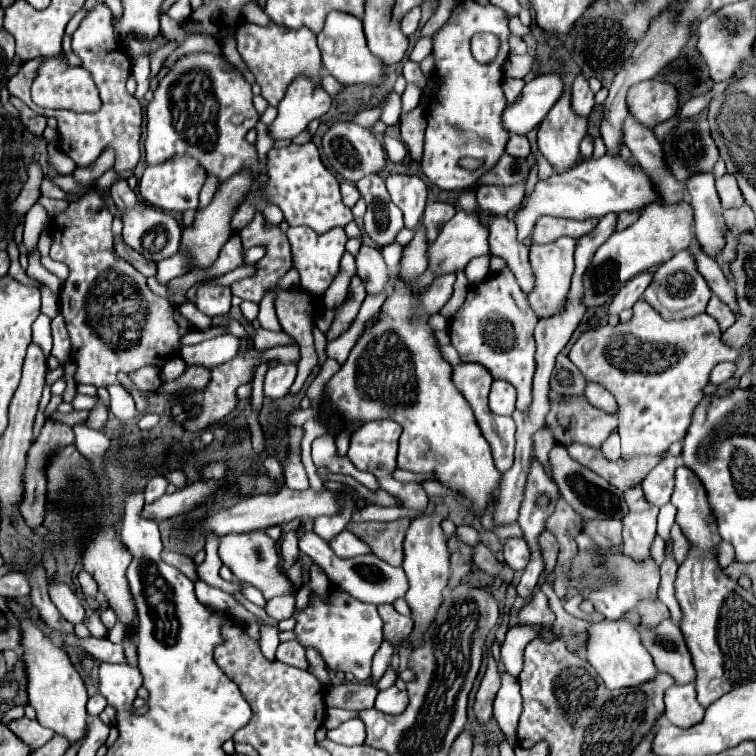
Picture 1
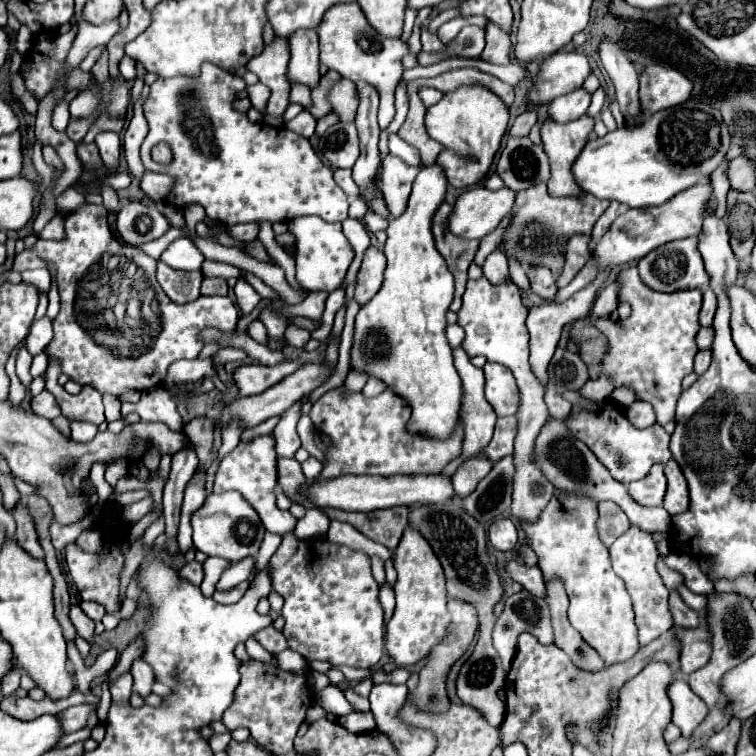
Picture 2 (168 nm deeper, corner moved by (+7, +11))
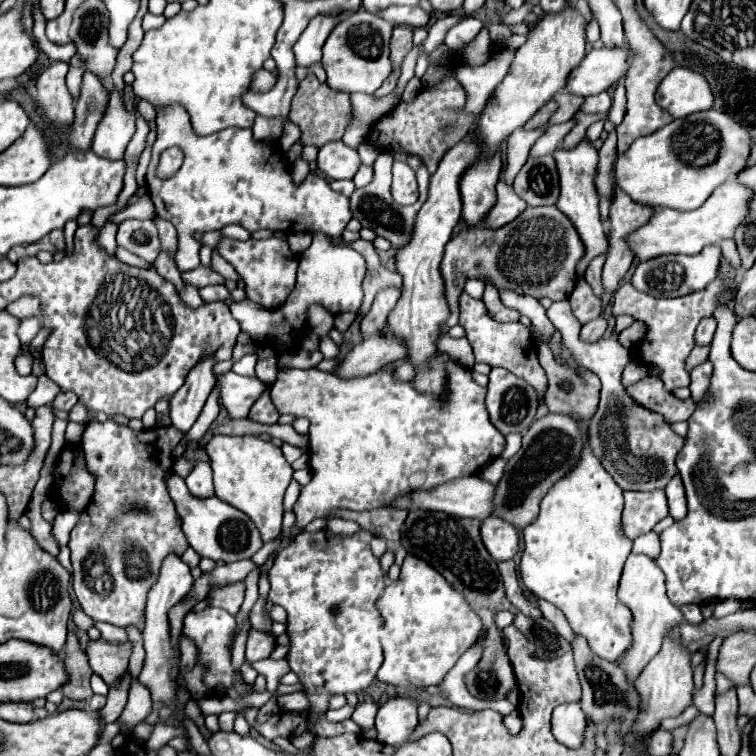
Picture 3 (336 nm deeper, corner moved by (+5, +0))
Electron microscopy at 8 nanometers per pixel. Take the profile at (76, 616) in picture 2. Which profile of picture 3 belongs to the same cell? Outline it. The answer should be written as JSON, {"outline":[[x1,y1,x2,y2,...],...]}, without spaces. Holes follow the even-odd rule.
{"outline":[[104,640,88,644,88,660,92,670,108,684,116,686,128,670,128,658,132,654,132,642,110,644]]}

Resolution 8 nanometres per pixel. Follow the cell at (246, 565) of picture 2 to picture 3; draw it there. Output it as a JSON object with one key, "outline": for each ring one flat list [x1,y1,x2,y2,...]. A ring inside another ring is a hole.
{"outline":[[448,360,446,362,446,392,440,394,440,396,434,396,434,394,422,394,418,392,412,382,400,382,396,376,394,376,394,370,386,370,386,368,380,368,378,372,370,374,370,376,362,376,362,378,340,378,336,376,334,372,322,372,318,368,308,368,308,370,296,370,296,368,290,368,290,370,282,370,278,372,278,378,274,382,274,386,270,386,270,396,272,396,272,402,276,406,276,410,280,414,290,414,294,418,302,418,306,416,310,420,310,470,312,470,312,480,302,488,300,492,300,498,298,502,294,504,294,514,296,514,296,524,294,524,294,532,292,532,292,540,284,540,282,534,264,544,264,548,258,550,258,554,252,556,252,560,260,566,264,564,274,552,280,552,282,548,290,546,294,542,294,536,298,532,304,530,304,526,314,520,314,518,328,518,332,510,338,510,338,508,346,508,346,510,356,510,356,512,364,512,364,510,376,510,376,508,382,508,382,506,390,506,398,496,406,496,406,492,416,492,416,490,428,490,430,484,402,484,402,482,452,482,456,478,462,478,462,476,474,476,478,474,480,468,484,468,488,462,492,462,494,458,498,458,502,452,504,452,504,446,506,446,506,440,504,436,492,426,490,418,488,418,488,412,486,412,486,406,484,406,484,396,486,396,486,388,478,386,474,380,472,380,472,372,454,362,454,360]]}

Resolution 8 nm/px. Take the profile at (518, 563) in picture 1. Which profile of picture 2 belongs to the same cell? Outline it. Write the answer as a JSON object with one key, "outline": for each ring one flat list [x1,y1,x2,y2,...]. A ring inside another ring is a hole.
{"outline":[[498,519,490,525,488,529,488,537,490,543,498,549,498,551,510,551,514,549,516,541,518,541,518,533,516,533,516,525,510,519]]}

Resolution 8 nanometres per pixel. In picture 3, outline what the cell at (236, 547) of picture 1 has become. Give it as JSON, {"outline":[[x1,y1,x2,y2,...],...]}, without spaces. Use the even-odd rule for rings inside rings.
{"outline":[[178,474,170,476,170,498,176,504,182,522,188,526,190,546,202,558,212,558,216,562,218,560,234,562,234,560,252,558,252,554,262,548,260,534,258,534,256,526,252,524,252,520,244,512,240,512,234,506,218,500,216,496,198,498,198,496,190,494,190,490,186,488,186,482]]}

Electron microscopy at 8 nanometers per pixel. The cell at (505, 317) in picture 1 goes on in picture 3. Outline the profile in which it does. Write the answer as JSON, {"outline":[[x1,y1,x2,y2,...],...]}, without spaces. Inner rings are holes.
{"outline":[[466,292,460,294,460,326,466,328,466,338,470,346,474,348,476,362,484,362,488,366,502,366,516,376,522,376,528,384,532,384,540,396,544,398,546,392,546,374,542,372,542,366,538,364,536,358,536,342,530,336,530,330,522,326,520,322,510,322,502,324,490,318,486,306,482,300,470,298]]}

